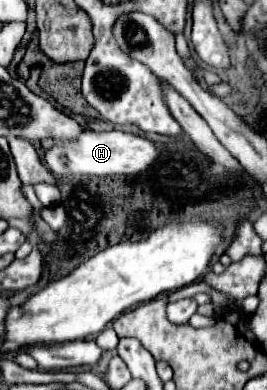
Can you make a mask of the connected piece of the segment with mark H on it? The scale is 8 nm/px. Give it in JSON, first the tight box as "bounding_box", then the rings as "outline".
{"bounding_box":[44,131,160,175],"outline":[[[84,131],[78,139],[70,143],[54,145],[44,153],[44,163],[54,175],[132,175],[146,171],[156,159],[160,151],[156,145],[140,135],[126,131]]]}

